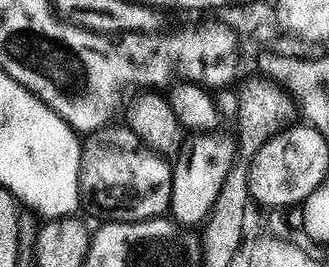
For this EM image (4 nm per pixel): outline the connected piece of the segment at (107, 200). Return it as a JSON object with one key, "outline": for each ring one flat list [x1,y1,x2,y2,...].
{"outline":[[110,125,94,134,83,155,83,183,87,195,93,198,93,203,106,215,105,219,114,223,139,223,150,219,162,218,173,206,173,171,164,159,164,154,158,153,145,140,130,131,128,126]]}

